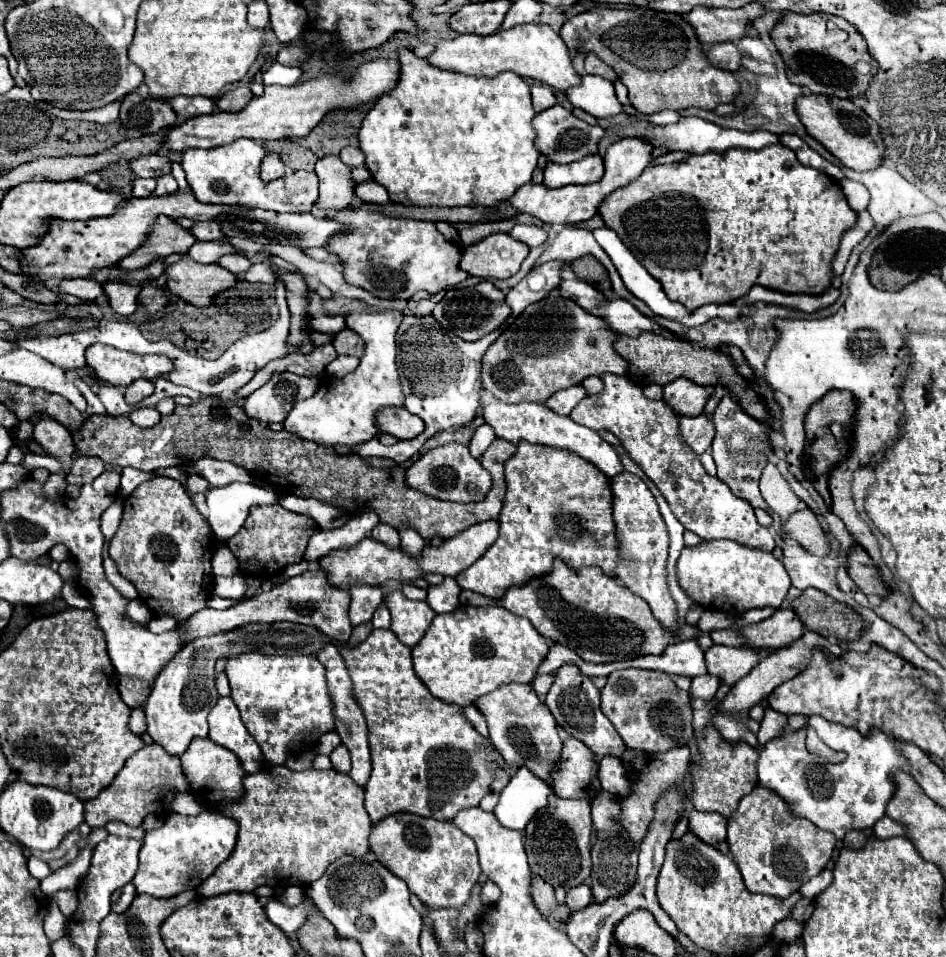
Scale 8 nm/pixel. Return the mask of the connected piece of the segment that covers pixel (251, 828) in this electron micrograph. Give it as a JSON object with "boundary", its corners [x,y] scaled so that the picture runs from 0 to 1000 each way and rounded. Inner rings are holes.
{"boundary":[[[290,799],[271,810],[258,812],[258,829],[254,835],[239,835],[230,843],[235,852],[245,854],[254,868],[245,893],[209,927],[209,935],[226,937],[243,931],[268,931],[275,925],[302,929],[304,925],[328,925],[338,918],[349,902],[362,893],[385,896],[389,891],[389,870],[393,858],[385,845],[385,824],[370,810],[355,804],[347,806],[307,806],[300,799]]]}

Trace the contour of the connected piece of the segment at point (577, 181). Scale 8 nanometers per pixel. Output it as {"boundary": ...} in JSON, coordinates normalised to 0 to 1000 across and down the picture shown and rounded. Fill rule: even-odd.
{"boundary":[[[619,162],[617,166],[600,172],[579,170],[575,177],[575,193],[579,197],[598,193],[619,193],[634,189],[638,183],[638,170],[634,162]]]}

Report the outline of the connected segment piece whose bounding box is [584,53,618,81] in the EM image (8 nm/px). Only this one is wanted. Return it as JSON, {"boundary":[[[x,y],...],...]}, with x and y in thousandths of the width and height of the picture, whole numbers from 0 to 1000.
{"boundary":[[[622,55],[622,57],[619,57],[619,62],[617,62],[617,72],[619,72],[619,76],[624,76],[624,78],[634,78],[634,80],[638,80],[638,83],[643,83],[643,85],[651,85],[651,83],[653,83],[651,74],[649,74],[645,68],[641,68],[634,60],[630,60],[628,55]]]}

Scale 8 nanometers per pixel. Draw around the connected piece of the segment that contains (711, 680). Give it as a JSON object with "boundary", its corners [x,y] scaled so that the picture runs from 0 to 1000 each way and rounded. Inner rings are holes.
{"boundary":[[[744,703],[744,705],[732,710],[729,726],[738,728],[738,730],[744,730],[744,732],[753,732],[757,722],[759,722],[759,718],[761,718],[761,710],[751,705],[751,703]]]}

